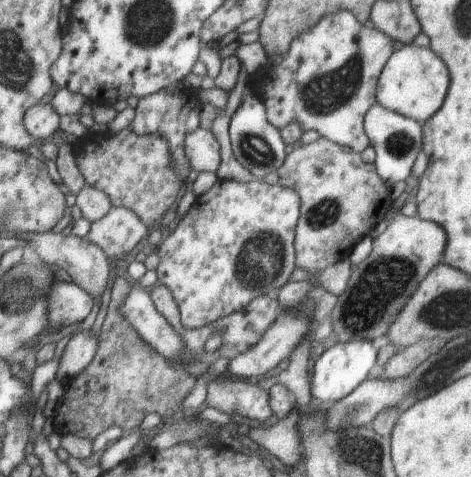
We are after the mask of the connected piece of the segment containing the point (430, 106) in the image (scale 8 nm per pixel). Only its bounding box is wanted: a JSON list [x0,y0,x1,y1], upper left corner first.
[376,44,450,125]

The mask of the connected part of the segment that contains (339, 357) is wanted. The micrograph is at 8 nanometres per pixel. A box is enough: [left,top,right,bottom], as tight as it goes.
[310,338,380,406]

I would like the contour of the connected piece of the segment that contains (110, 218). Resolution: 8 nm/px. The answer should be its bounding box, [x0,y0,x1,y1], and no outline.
[86,207,148,262]

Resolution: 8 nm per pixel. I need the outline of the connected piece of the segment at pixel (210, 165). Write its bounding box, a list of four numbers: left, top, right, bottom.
[184,127,220,173]

